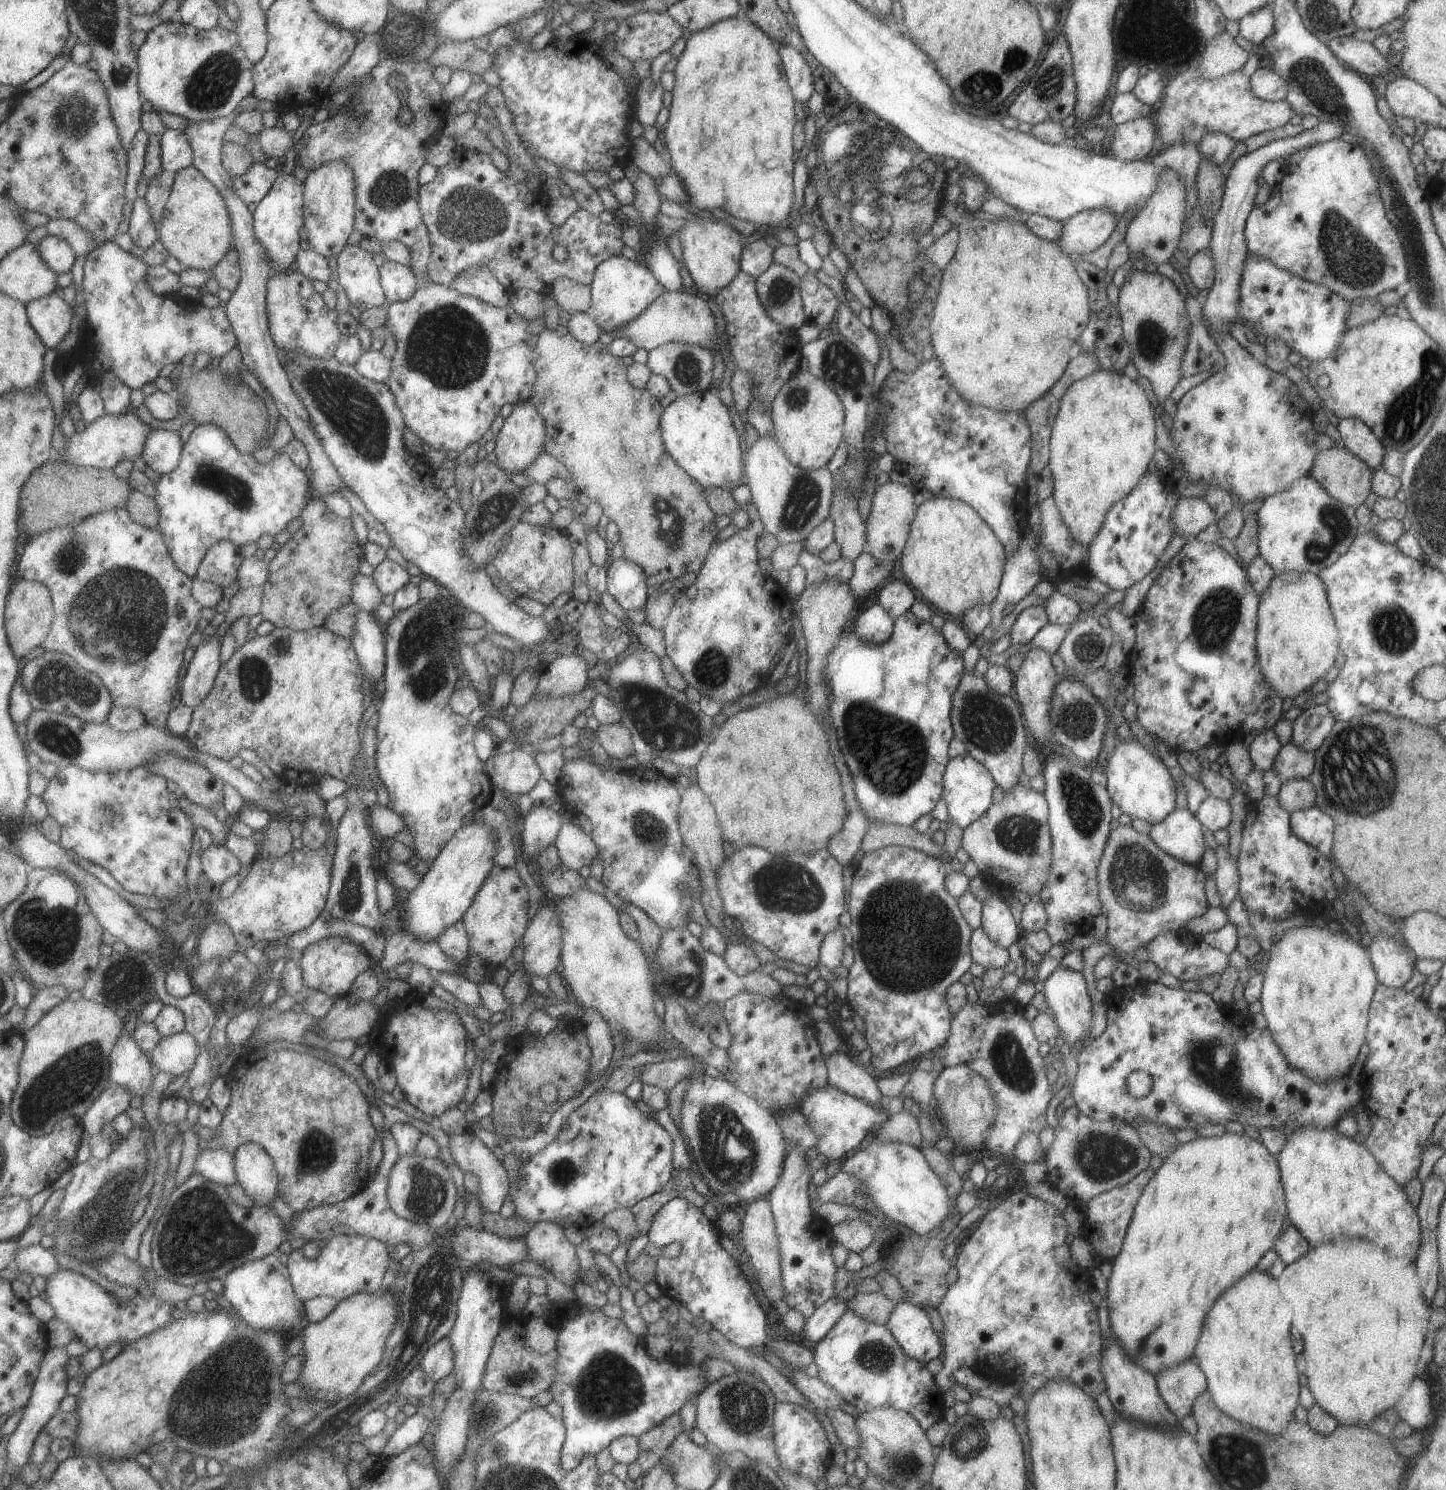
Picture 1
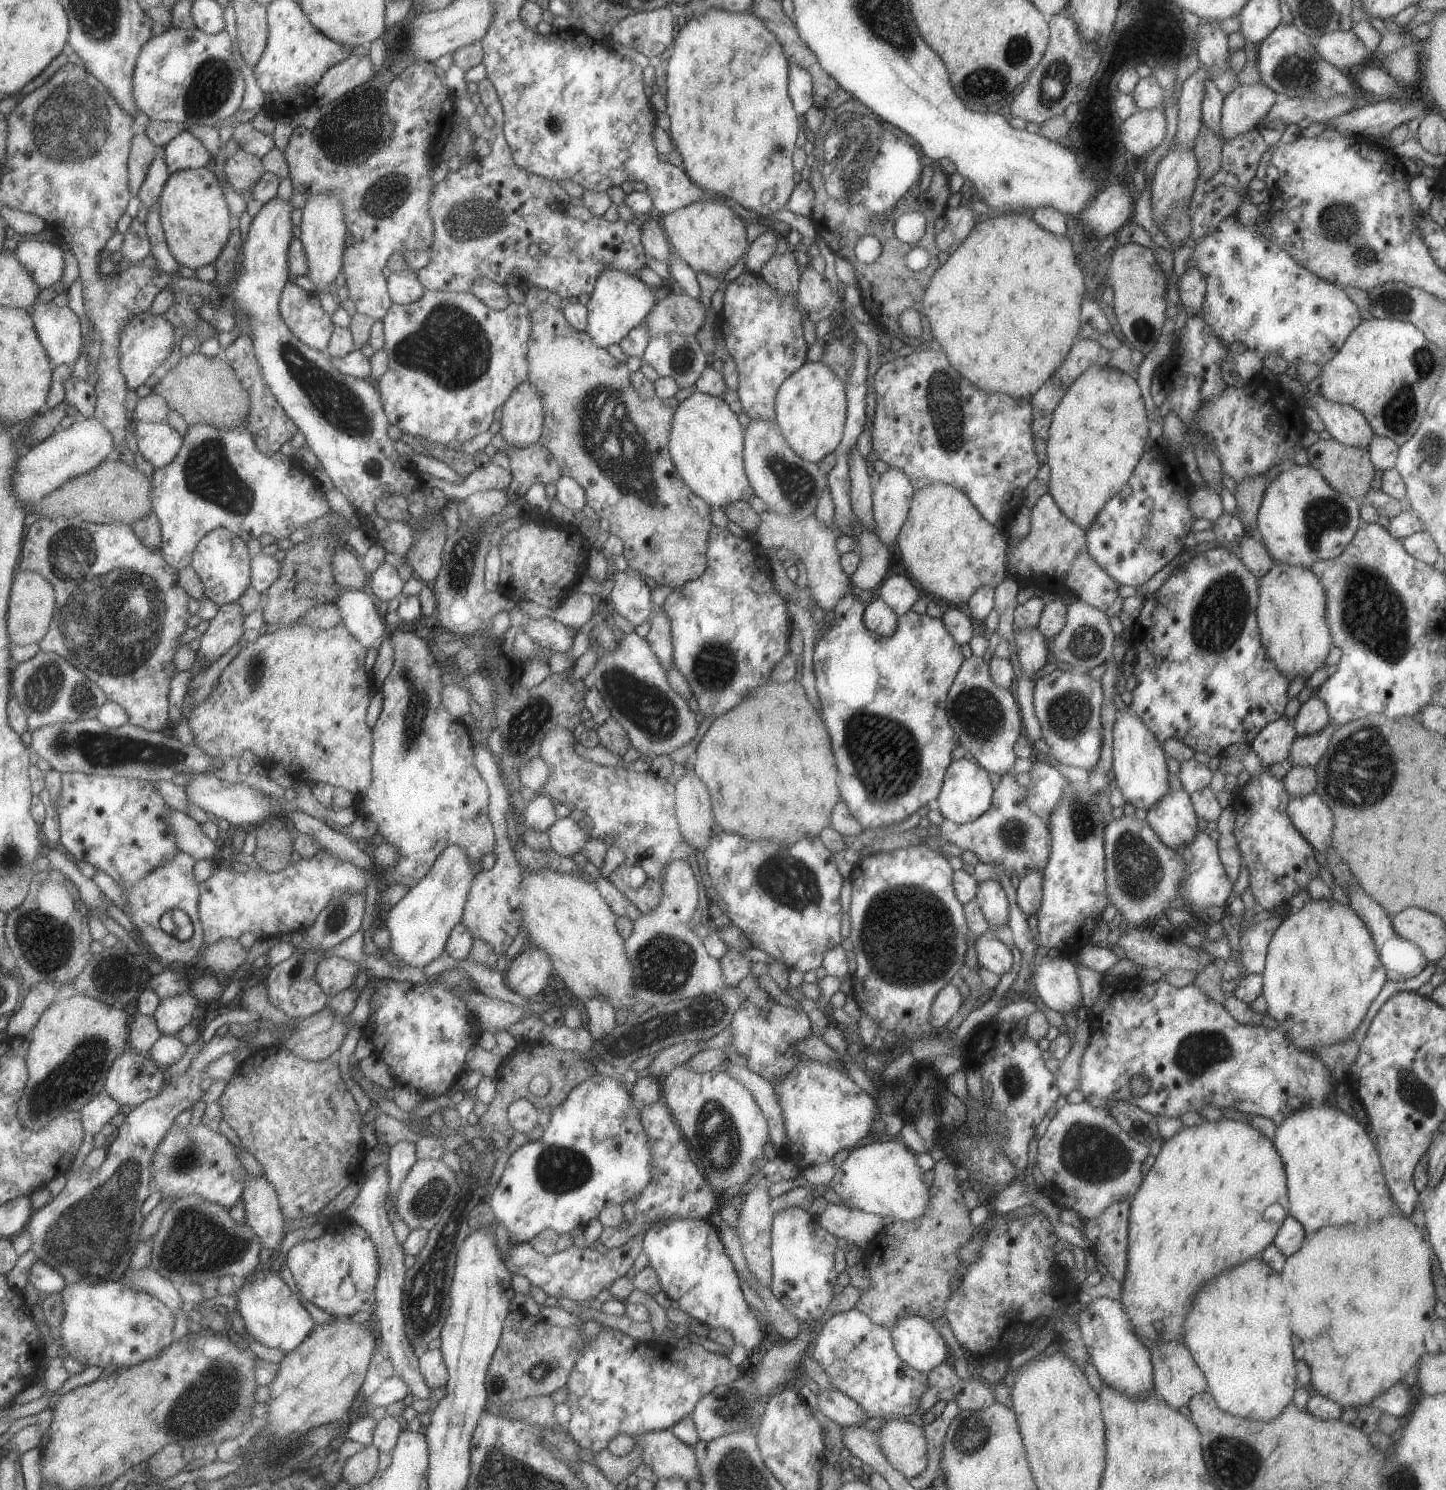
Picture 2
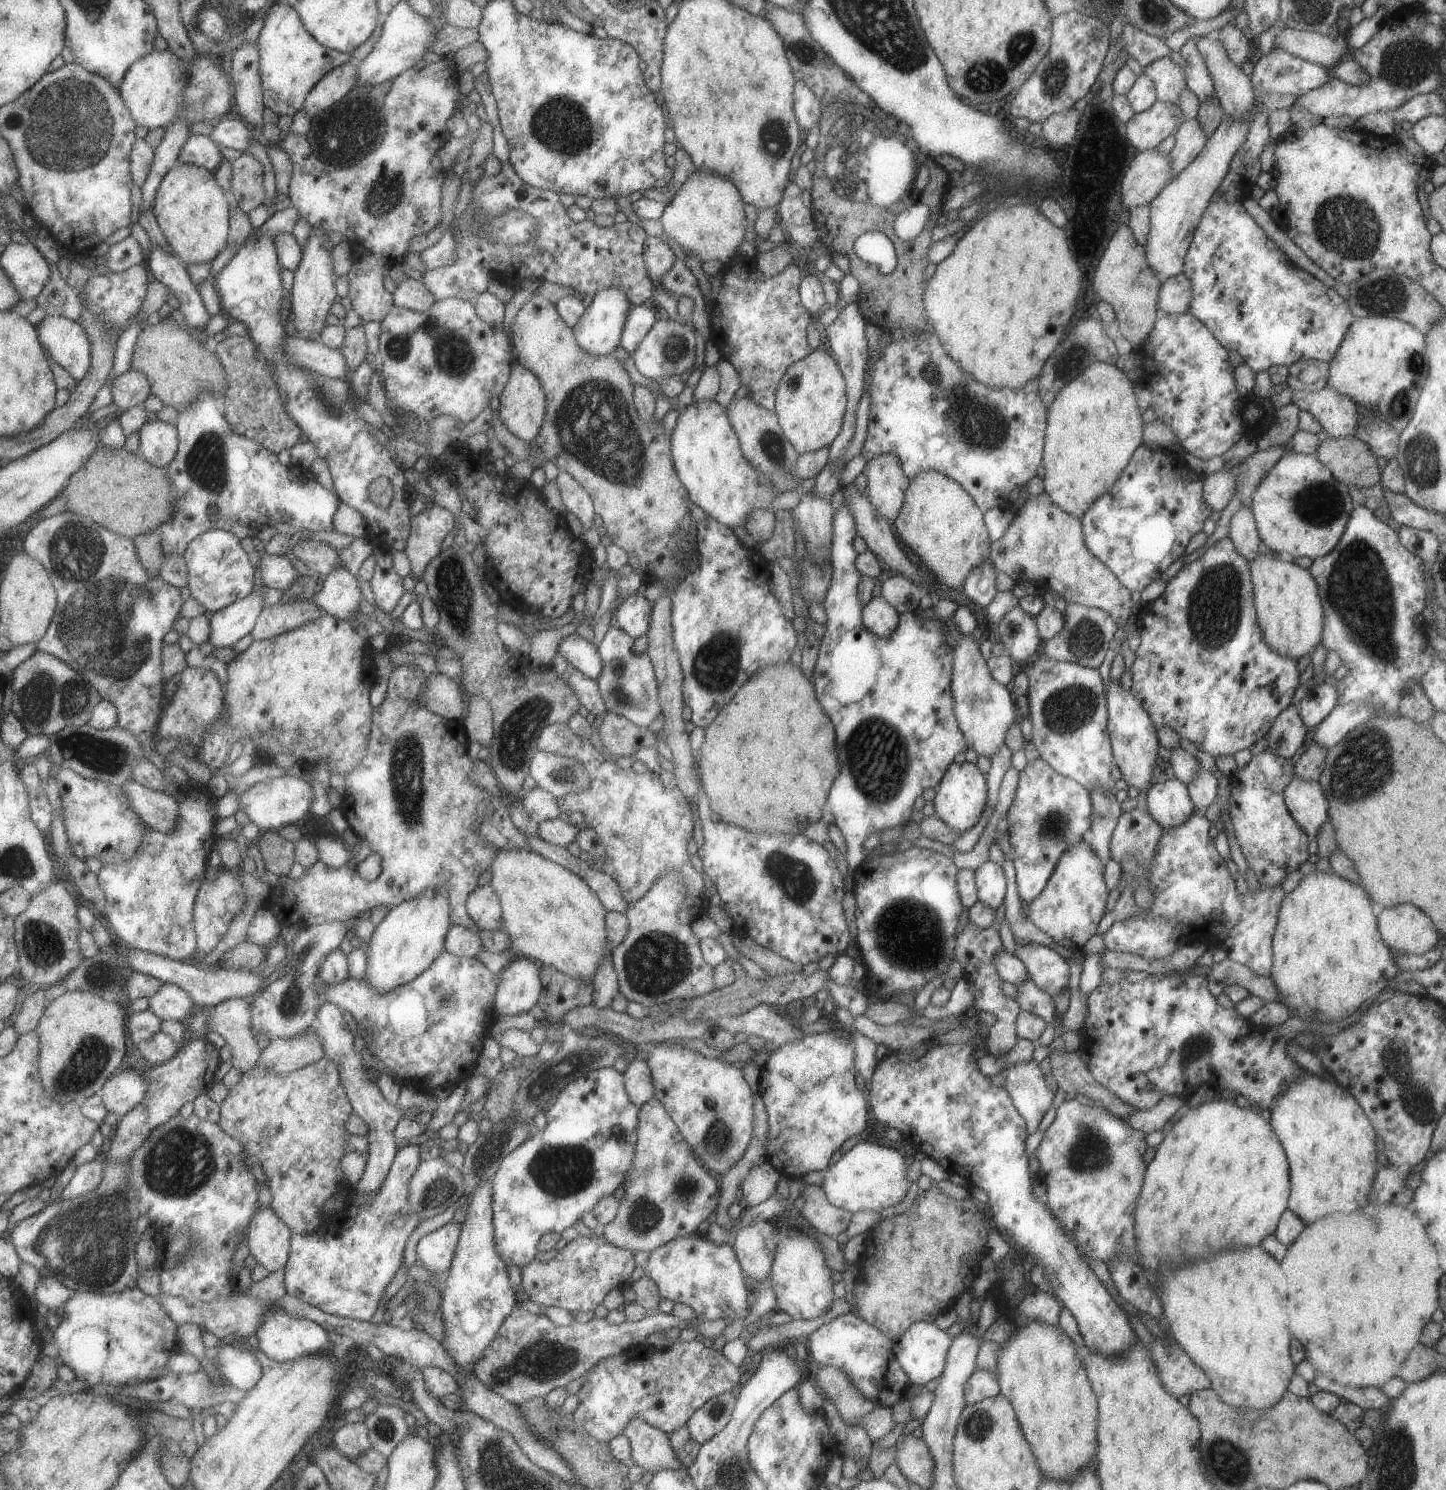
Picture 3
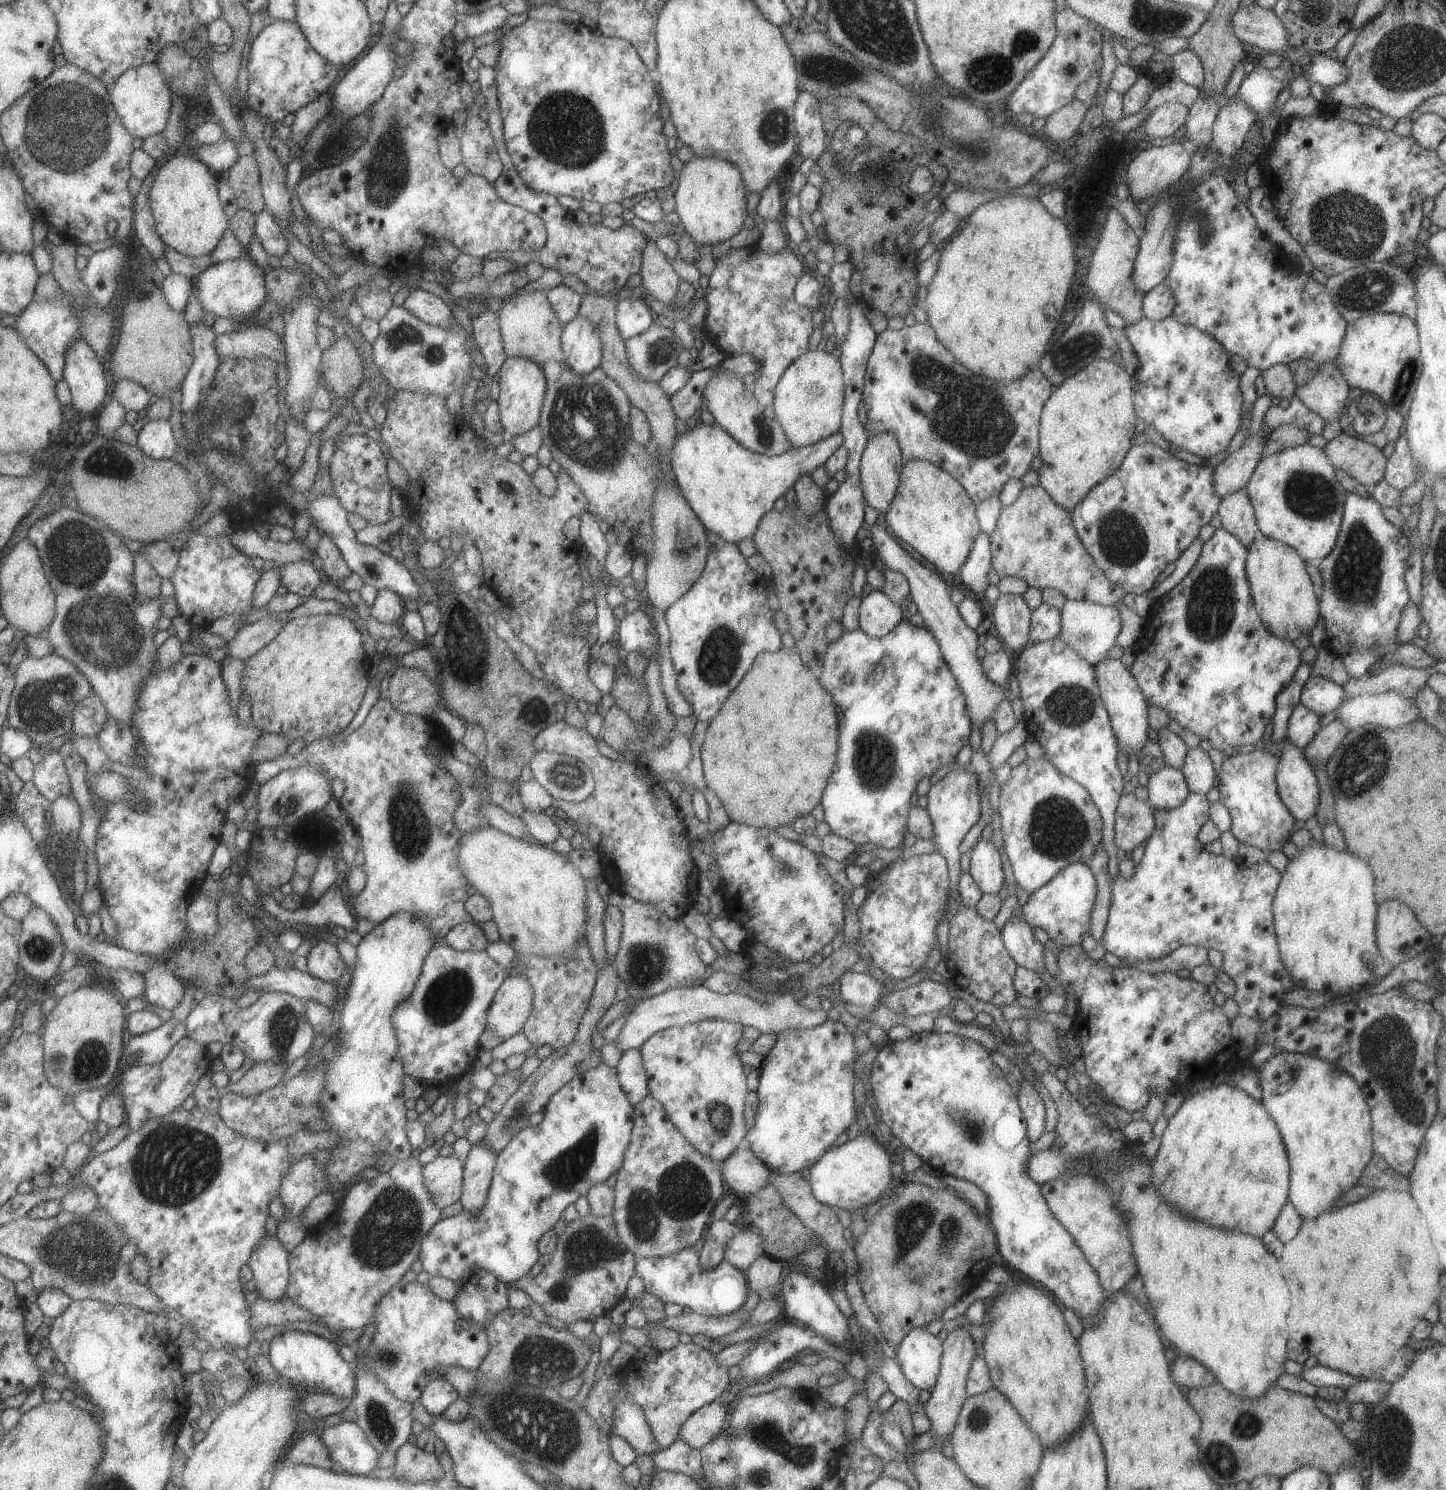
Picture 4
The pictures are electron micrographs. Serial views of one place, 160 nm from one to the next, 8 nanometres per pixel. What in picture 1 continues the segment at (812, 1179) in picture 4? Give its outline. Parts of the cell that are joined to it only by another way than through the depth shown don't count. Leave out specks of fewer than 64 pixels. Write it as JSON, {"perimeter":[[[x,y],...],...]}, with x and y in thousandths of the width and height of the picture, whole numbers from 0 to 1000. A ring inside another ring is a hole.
{"perimeter":[[[601,767],[587,777],[582,777],[582,787],[592,789],[600,803],[612,817],[639,829],[652,820],[658,813],[658,805],[652,793],[641,781],[636,770],[626,767]]]}

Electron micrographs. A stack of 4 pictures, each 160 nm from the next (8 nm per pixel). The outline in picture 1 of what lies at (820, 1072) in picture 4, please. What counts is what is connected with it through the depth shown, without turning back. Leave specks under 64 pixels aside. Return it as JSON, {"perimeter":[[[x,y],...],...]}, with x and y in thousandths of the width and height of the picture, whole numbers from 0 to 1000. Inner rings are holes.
{"perimeter":[[[572,728],[556,735],[553,746],[555,747],[564,761],[564,770],[572,779],[583,777],[584,773],[590,772],[601,758],[605,758],[611,754],[615,748],[612,745],[604,744],[602,741],[597,740],[597,738],[591,737]]]}

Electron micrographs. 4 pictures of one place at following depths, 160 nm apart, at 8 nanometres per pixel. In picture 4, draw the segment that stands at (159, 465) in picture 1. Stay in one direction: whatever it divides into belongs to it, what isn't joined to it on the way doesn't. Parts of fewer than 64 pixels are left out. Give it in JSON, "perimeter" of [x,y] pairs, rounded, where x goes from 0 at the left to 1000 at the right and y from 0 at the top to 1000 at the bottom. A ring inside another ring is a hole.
{"perimeter":[[[104,281],[95,291],[95,299],[106,308],[120,308],[122,304],[122,294],[117,281]]]}

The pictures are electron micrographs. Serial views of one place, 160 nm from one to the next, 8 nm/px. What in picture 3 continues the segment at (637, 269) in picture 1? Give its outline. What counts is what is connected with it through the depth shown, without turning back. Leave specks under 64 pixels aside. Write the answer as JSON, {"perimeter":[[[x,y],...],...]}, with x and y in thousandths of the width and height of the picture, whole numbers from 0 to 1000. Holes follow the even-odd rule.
{"perimeter":[[[424,192],[414,195],[411,199],[408,200],[408,204],[405,205],[405,208],[399,215],[399,217],[395,219],[398,232],[405,235],[407,239],[422,238],[429,232],[429,221],[431,221],[431,216],[434,213],[435,205],[437,204],[434,201],[431,195],[424,193]]]}

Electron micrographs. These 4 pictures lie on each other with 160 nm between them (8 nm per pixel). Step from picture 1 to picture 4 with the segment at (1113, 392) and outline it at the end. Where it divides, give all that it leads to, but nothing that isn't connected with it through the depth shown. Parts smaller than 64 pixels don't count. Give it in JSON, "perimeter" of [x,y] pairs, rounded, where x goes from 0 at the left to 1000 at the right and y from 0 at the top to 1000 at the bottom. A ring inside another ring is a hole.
{"perimeter":[[[758,241],[730,259],[725,267],[723,268],[719,282],[718,306],[720,313],[718,315],[718,326],[727,333],[730,338],[738,344],[741,344],[757,325],[768,319],[774,314],[779,302],[782,301],[786,283],[783,266],[783,254],[777,246],[768,241]]]}

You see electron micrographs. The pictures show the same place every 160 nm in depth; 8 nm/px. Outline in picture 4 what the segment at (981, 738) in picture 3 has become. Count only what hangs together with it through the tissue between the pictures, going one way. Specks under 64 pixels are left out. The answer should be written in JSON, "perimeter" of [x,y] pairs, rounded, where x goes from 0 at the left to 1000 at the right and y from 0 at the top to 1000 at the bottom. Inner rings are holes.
{"perimeter":[[[604,353],[602,359],[603,362],[603,368],[602,368],[607,370],[607,373],[608,373],[612,381],[624,385],[628,392],[629,400],[630,400],[630,403],[634,407],[634,411],[638,416],[640,423],[642,423],[642,426],[647,428],[652,443],[656,447],[663,463],[666,464],[667,477],[669,477],[669,481],[670,481],[670,485],[672,485],[672,489],[678,489],[683,483],[686,483],[687,478],[688,478],[689,472],[695,466],[695,463],[689,460],[689,459],[684,458],[681,455],[680,450],[678,450],[678,446],[677,442],[676,442],[676,426],[665,415],[662,406],[657,403],[655,395],[654,395],[654,392],[649,385],[641,383],[638,379],[631,376],[612,357],[611,354]]]}

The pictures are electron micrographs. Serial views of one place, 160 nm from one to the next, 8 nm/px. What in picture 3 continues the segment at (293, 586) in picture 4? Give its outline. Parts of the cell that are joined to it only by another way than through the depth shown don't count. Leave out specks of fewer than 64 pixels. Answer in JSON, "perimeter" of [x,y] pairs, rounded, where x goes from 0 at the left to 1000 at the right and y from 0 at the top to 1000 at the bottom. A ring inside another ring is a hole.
{"perimeter":[[[184,370],[180,376],[179,381],[184,395],[197,397],[204,393],[204,391],[207,389],[206,381],[201,379],[201,373],[188,372]]]}

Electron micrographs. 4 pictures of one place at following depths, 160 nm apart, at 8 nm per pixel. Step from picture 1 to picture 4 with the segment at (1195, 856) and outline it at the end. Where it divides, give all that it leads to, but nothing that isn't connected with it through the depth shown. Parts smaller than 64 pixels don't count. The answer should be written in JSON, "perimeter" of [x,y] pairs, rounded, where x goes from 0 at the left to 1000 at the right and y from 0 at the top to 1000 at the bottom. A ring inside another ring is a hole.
{"perimeter":[[[806,513],[795,521],[793,529],[793,540],[797,543],[814,542],[823,532],[818,519]]]}

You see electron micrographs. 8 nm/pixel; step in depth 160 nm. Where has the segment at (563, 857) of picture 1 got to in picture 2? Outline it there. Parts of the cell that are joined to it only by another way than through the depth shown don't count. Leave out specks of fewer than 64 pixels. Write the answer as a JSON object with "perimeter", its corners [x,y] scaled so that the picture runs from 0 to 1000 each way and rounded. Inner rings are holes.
{"perimeter":[[[393,548],[385,550],[378,556],[378,558],[380,569],[389,575],[396,575],[399,572],[402,572],[403,566],[407,563],[404,560],[402,553],[398,552]]]}

